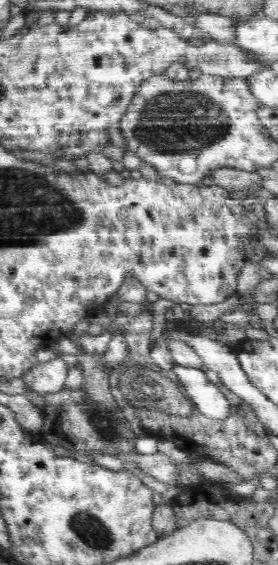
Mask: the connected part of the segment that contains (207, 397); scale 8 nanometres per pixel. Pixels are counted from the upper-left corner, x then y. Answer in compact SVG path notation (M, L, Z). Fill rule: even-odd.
M174 364L172 371L186 389L200 413L213 420L226 420L232 413L224 394L208 381L202 369Z

